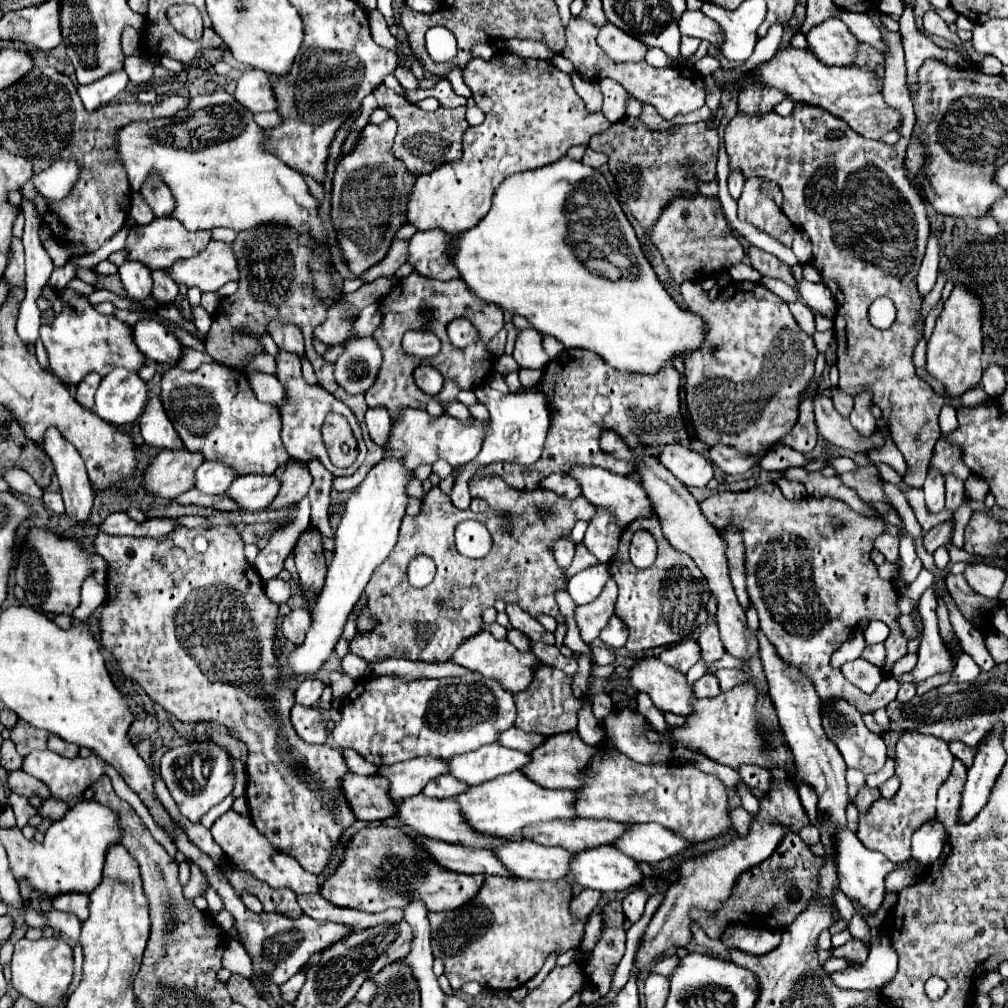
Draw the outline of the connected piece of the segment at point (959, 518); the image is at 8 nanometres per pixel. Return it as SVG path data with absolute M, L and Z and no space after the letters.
M963 503L957 511L954 513L955 530L953 532L952 543L957 545L958 548L962 548L964 544L964 528L968 524L971 515L972 508L969 503Z

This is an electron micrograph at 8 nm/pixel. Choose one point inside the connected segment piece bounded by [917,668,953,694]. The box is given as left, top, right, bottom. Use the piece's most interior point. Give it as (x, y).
(938, 680)

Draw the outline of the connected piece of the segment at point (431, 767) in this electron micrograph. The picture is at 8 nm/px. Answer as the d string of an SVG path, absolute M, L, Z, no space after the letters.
M435 756L413 758L407 762L379 768L379 776L385 776L391 782L391 796L397 802L407 796L419 794L427 782L443 774L447 774L447 760Z

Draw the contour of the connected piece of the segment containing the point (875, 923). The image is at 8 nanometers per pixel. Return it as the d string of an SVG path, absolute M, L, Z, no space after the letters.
M881 908L875 916L869 916L867 924L871 926L871 948L869 958L861 966L847 968L843 972L835 972L831 978L839 988L853 990L881 990L887 986L899 964L899 956L893 950L890 938L883 931L887 910Z

